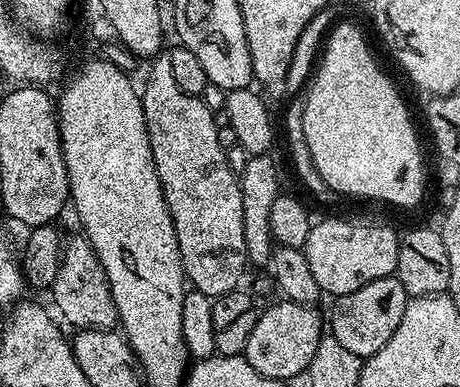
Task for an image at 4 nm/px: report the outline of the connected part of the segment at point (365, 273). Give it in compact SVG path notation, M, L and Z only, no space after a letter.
M322 220L311 227L304 251L308 258L308 267L311 268L319 289L323 293L331 292L331 297L337 298L376 278L395 275L399 239L399 233L397 231L394 233L386 224L357 224L354 220Z

